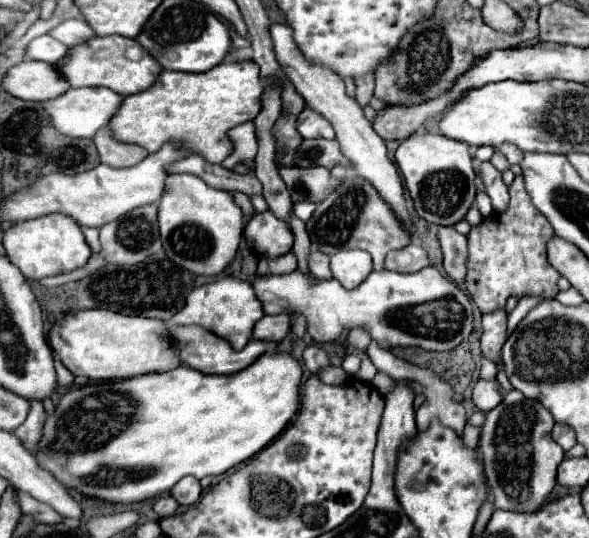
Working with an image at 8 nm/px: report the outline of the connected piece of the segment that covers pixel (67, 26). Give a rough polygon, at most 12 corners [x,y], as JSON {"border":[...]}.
{"border":[[82,19],[60,23],[50,35],[76,47],[96,37]]}

